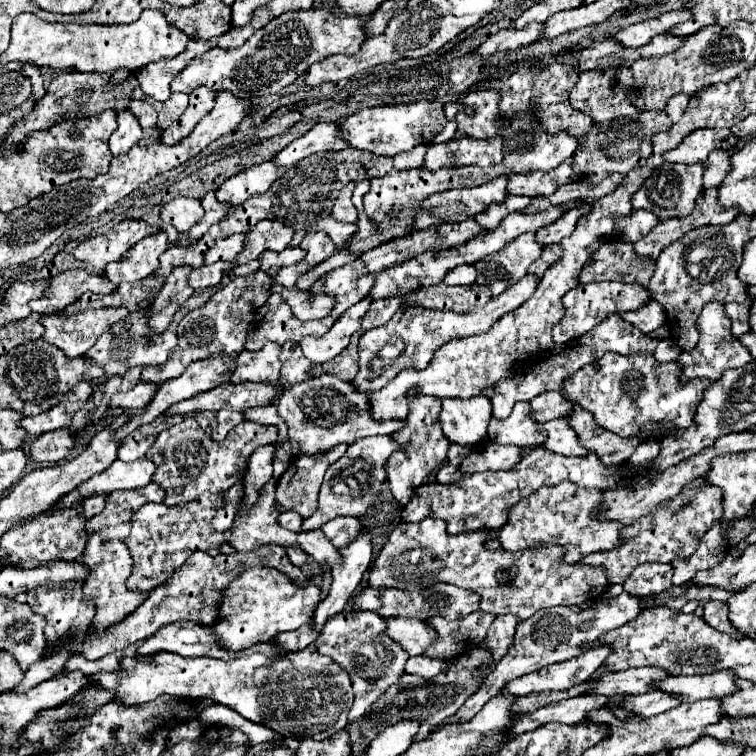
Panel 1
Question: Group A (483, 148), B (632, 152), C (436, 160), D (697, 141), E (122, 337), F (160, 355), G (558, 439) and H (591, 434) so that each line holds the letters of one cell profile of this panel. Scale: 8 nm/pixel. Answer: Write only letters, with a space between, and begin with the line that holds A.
A C
B
D
E F
G
H

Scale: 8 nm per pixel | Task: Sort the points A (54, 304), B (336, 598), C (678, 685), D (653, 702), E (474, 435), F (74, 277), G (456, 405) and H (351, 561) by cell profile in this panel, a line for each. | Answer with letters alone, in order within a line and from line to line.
A F
B H
C
D
E G

